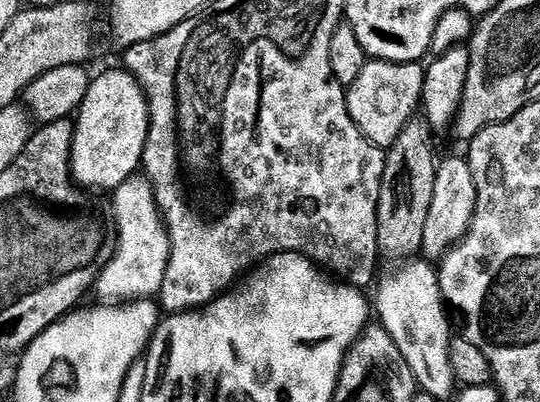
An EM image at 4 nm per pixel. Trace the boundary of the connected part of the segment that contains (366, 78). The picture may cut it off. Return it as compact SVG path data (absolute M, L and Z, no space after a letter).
M367 61L366 67L346 91L348 112L360 132L374 146L388 148L419 113L426 71L416 62Z

